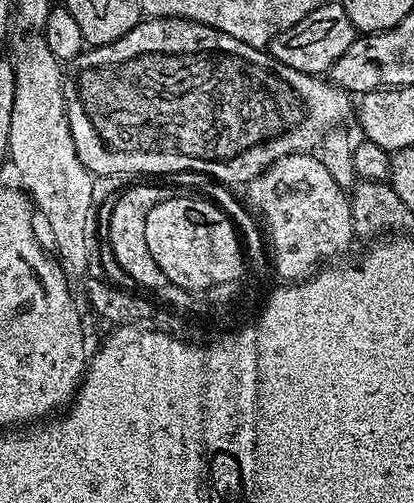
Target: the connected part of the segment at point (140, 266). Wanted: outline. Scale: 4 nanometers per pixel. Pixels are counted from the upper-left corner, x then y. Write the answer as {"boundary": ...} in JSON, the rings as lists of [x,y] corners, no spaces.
{"boundary":[[[129,186],[113,202],[109,210],[109,238],[107,244],[111,252],[115,252],[115,260],[127,272],[130,283],[142,286],[145,290],[166,289],[170,285],[167,276],[163,276],[163,268],[155,264],[155,256],[147,248],[147,216],[151,208],[171,197],[171,190],[165,186]]]}

